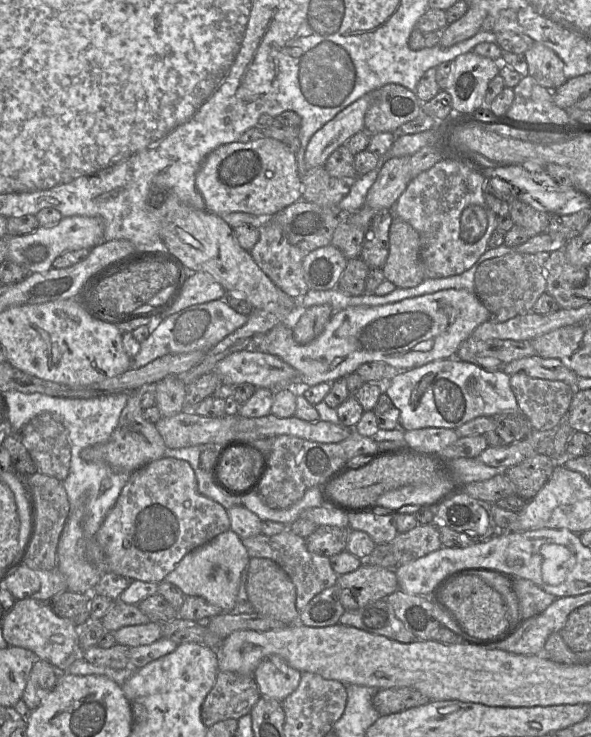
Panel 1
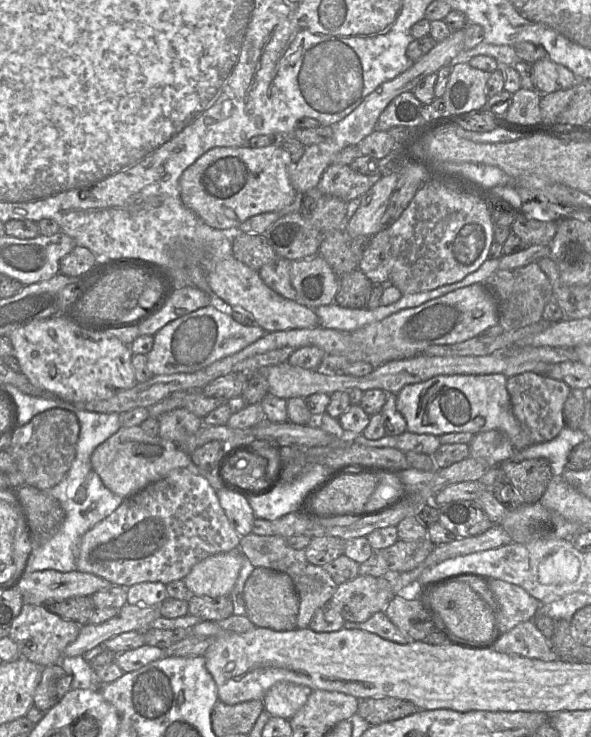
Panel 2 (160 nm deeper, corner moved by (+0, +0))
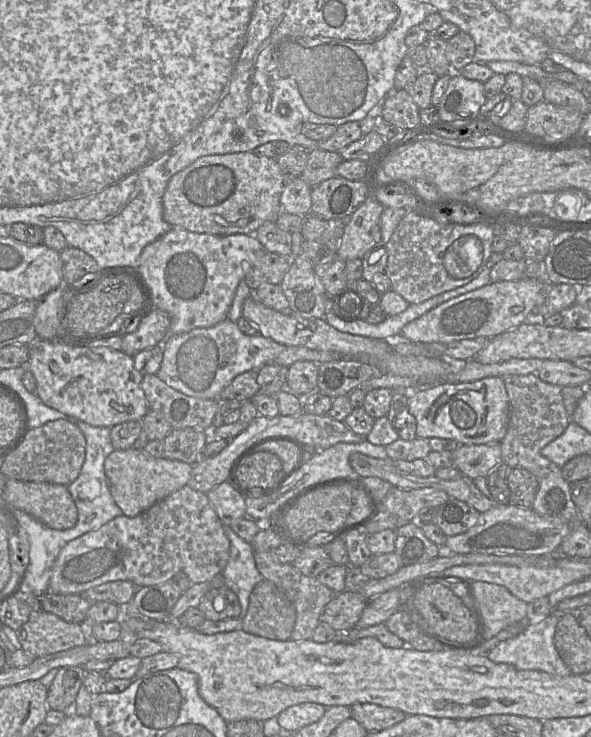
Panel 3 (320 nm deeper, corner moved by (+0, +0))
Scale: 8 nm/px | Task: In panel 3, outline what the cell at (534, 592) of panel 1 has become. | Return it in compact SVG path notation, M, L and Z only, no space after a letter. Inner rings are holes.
M483 581L470 583L475 614L483 626L483 641L530 616L530 605L503 586Z

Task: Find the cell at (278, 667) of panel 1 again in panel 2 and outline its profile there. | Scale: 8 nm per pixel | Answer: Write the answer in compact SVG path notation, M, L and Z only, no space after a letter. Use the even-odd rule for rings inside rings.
M289 682L274 684L264 695L264 709L271 716L290 719L307 701L312 689Z

